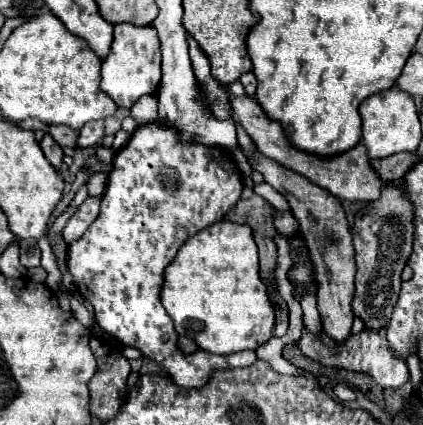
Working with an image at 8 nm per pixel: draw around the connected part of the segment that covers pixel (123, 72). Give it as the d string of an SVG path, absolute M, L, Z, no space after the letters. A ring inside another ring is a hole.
M132 23L114 25L114 43L110 55L102 63L102 81L100 89L110 95L118 107L130 109L142 95L154 95L158 91L160 73L162 73L162 55L160 41L154 27L136 27Z

